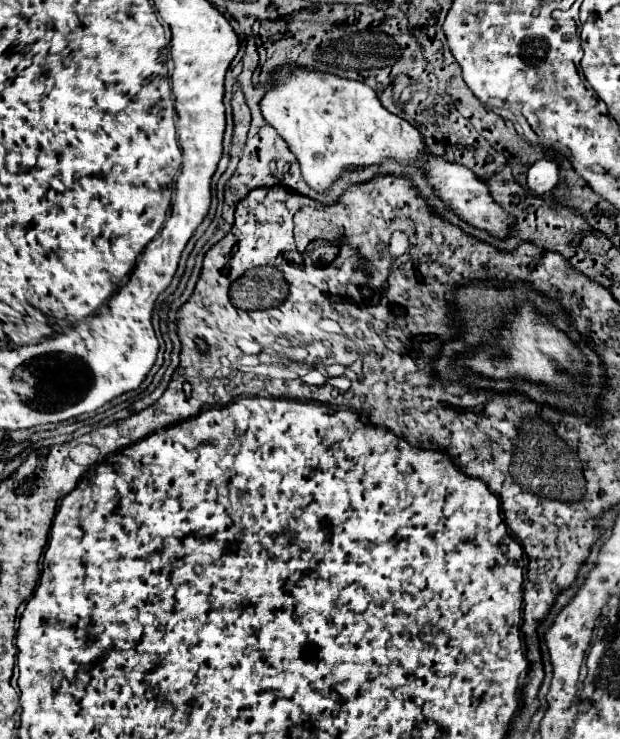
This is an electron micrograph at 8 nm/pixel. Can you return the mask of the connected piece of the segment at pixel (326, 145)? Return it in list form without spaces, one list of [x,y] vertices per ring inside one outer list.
[[[286,64],[274,72],[270,88],[260,100],[260,112],[266,124],[270,124],[288,142],[290,150],[300,162],[304,180],[318,192],[328,190],[328,186],[342,174],[346,166],[380,164],[386,158],[394,158],[398,162],[412,162],[424,152],[424,140],[418,130],[406,120],[388,112],[370,86],[334,74],[322,74],[318,70],[302,70],[294,64]]]

